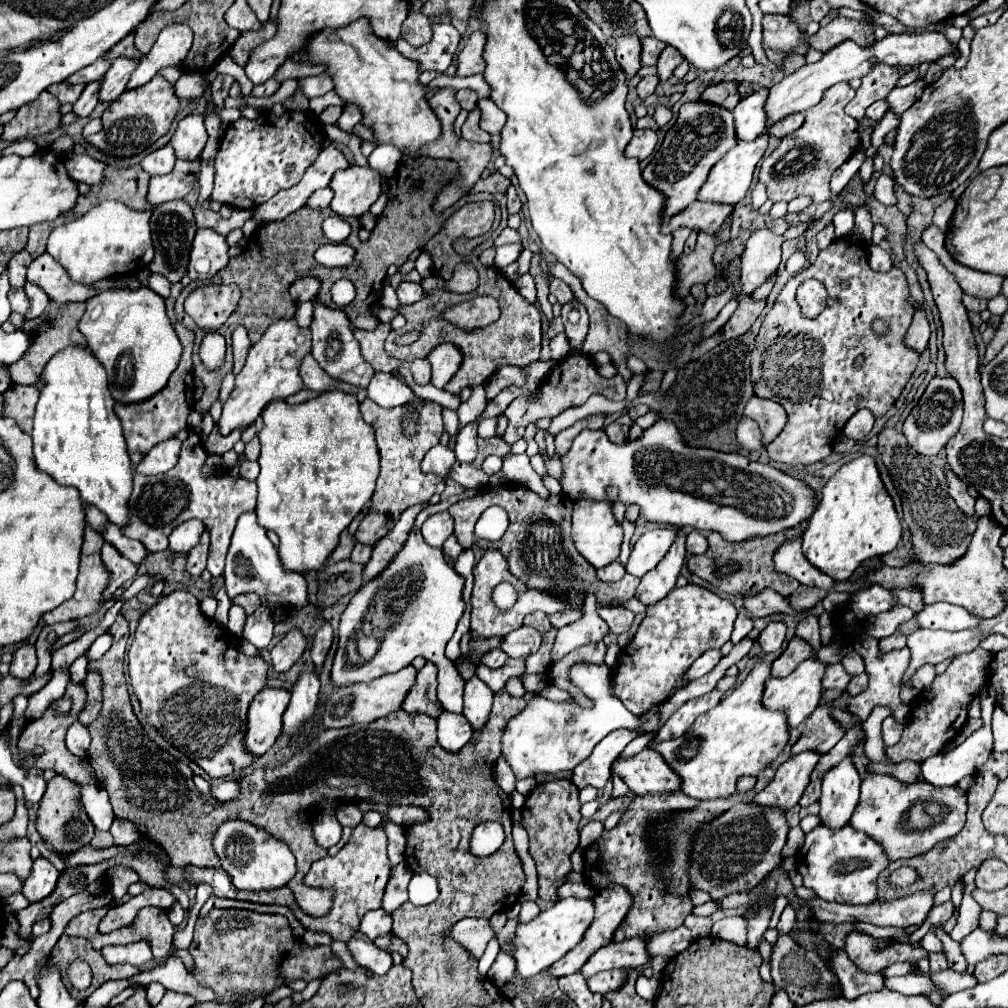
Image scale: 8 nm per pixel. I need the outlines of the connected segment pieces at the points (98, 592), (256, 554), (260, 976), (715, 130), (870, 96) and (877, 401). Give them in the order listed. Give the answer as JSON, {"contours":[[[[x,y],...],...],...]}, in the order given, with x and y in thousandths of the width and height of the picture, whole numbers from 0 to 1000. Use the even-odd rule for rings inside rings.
{"contours":[[[[86,520],[84,528],[82,528],[76,587],[72,589],[72,593],[63,597],[59,603],[45,607],[43,615],[47,619],[82,613],[102,601],[102,585],[108,577],[108,569],[100,558],[100,542],[102,542],[100,530]]],[[[245,508],[239,510],[229,534],[229,542],[225,548],[225,562],[223,562],[223,583],[225,589],[231,593],[235,589],[243,589],[243,587],[253,587],[257,589],[259,597],[265,603],[275,603],[275,601],[303,601],[305,599],[305,577],[299,569],[291,569],[279,563],[279,558],[275,554],[275,544],[267,538],[263,526],[255,520],[255,512],[253,508]],[[245,562],[245,565],[241,565],[237,569],[237,563]]],[[[209,903],[205,909],[197,909],[195,913],[195,929],[191,929],[191,935],[188,938],[188,944],[193,952],[191,968],[201,978],[209,980],[215,988],[219,988],[221,994],[229,994],[231,986],[245,986],[245,990],[239,990],[237,996],[253,992],[255,986],[269,984],[271,980],[279,976],[287,976],[289,972],[303,972],[309,974],[313,970],[320,970],[322,966],[338,960],[338,952],[328,944],[326,938],[313,938],[307,940],[301,935],[295,937],[295,933],[289,927],[289,921],[281,909],[275,907],[255,907],[247,903]]],[[[693,99],[680,101],[676,105],[672,121],[662,129],[656,147],[638,167],[638,179],[646,183],[650,188],[658,190],[658,194],[662,194],[662,206],[658,208],[658,216],[670,214],[691,196],[693,187],[701,179],[701,171],[729,143],[731,141],[727,113],[723,109]]],[[[868,63],[868,67],[864,67],[864,71],[854,77],[854,85],[848,91],[848,97],[840,103],[838,111],[848,119],[856,119],[858,117],[858,109],[866,101],[878,97],[888,87],[888,83],[890,83],[890,79],[894,75],[896,73],[892,69],[888,69],[888,67],[880,65],[880,63]],[[886,73],[888,73],[888,79],[886,79]]],[[[836,236],[834,240],[826,240],[822,246],[814,248],[805,264],[797,266],[779,282],[767,306],[761,310],[757,323],[749,335],[749,345],[745,349],[745,379],[749,393],[769,397],[781,409],[779,425],[767,437],[767,440],[761,442],[765,456],[779,460],[814,458],[826,448],[826,440],[832,429],[850,407],[864,405],[868,415],[882,409],[912,359],[912,351],[896,341],[896,333],[904,323],[906,310],[908,306],[902,300],[902,284],[898,272],[892,266],[886,266],[882,270],[864,268],[860,262],[858,244],[840,236]],[[803,276],[813,278],[816,284],[820,284],[822,290],[820,304],[809,315],[797,313],[795,304],[789,296],[791,286]],[[870,315],[882,319],[882,329],[878,333],[870,333],[864,327],[864,321]],[[852,353],[856,353],[856,361],[850,365],[848,357]]]]}

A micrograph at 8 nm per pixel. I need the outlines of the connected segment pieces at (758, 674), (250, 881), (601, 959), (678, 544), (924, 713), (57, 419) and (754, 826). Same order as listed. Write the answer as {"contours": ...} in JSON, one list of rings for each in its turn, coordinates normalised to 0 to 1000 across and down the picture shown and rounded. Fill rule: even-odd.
{"contours":[[[[753,657],[737,675],[737,679],[721,688],[705,706],[693,710],[693,714],[689,714],[689,718],[676,732],[642,738],[654,746],[676,772],[674,784],[680,790],[689,794],[721,792],[731,786],[729,778],[735,770],[751,770],[767,752],[777,746],[783,734],[781,710],[777,706],[759,704],[755,698],[757,679],[763,669],[765,663]]],[[[223,813],[211,829],[211,841],[217,847],[219,861],[237,883],[269,883],[283,879],[293,869],[293,849],[289,843],[245,813]]],[[[638,929],[622,931],[618,935],[606,935],[602,938],[594,940],[574,964],[578,968],[588,968],[596,962],[636,960],[644,954],[642,935],[644,935],[644,931],[638,931]]],[[[674,528],[674,532],[670,534],[670,540],[666,542],[666,546],[662,548],[662,552],[636,573],[636,579],[632,583],[630,593],[634,593],[640,601],[650,599],[654,595],[658,595],[670,581],[674,567],[680,560],[680,528]]],[[[967,643],[961,649],[949,651],[936,669],[928,671],[926,681],[920,687],[914,687],[904,696],[904,714],[898,720],[892,738],[878,742],[878,750],[884,756],[894,756],[894,754],[916,756],[922,750],[932,748],[932,742],[938,742],[938,738],[953,726],[959,712],[959,700],[967,690],[971,690],[973,681],[979,677],[979,671],[981,671],[979,645]]],[[[80,343],[64,345],[59,353],[53,353],[43,369],[45,385],[41,387],[41,395],[35,409],[35,423],[33,423],[33,452],[35,460],[41,468],[47,468],[57,480],[72,482],[78,486],[80,496],[84,500],[96,502],[110,520],[124,524],[128,520],[128,492],[132,480],[132,460],[128,456],[122,429],[118,415],[112,409],[112,395],[106,385],[106,371],[98,363],[98,357]]],[[[729,798],[723,806],[709,812],[705,817],[697,819],[697,823],[689,831],[688,839],[688,857],[684,863],[684,875],[686,881],[699,883],[707,889],[707,893],[713,893],[727,885],[745,885],[761,867],[775,855],[775,841],[779,839],[783,819],[779,813],[777,804],[773,802],[757,802],[751,798]]]]}

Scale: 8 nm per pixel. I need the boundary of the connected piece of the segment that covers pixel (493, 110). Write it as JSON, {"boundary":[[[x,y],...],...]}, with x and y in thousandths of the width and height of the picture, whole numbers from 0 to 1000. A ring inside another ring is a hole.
{"boundary":[[[475,97],[473,107],[477,111],[477,123],[475,125],[481,127],[481,131],[485,131],[487,135],[495,135],[497,127],[501,125],[501,113],[485,97]]]}

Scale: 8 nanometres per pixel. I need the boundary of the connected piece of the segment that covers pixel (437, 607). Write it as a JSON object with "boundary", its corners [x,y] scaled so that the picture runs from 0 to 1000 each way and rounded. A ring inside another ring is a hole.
{"boundary":[[[410,522],[406,528],[406,536],[404,536],[402,544],[390,554],[390,558],[380,565],[380,569],[376,573],[364,577],[362,581],[358,581],[354,585],[354,589],[348,593],[346,601],[338,609],[336,639],[334,639],[332,657],[328,663],[328,677],[332,681],[346,681],[352,677],[368,677],[376,671],[396,667],[398,663],[406,661],[408,655],[412,655],[414,651],[420,651],[422,655],[430,657],[435,663],[434,691],[438,700],[443,706],[451,706],[451,708],[458,706],[461,676],[451,659],[439,649],[441,639],[449,631],[451,621],[461,607],[461,597],[457,593],[457,587],[459,587],[459,573],[439,556],[438,544],[424,542],[418,528]],[[406,569],[414,571],[414,581],[410,585],[412,591],[404,597],[396,615],[380,627],[376,643],[372,647],[372,651],[368,653],[368,657],[356,657],[356,649],[344,649],[344,639],[346,639],[350,627],[354,627],[358,623],[360,611],[370,601],[374,587],[378,583],[396,583],[398,575]]]}

